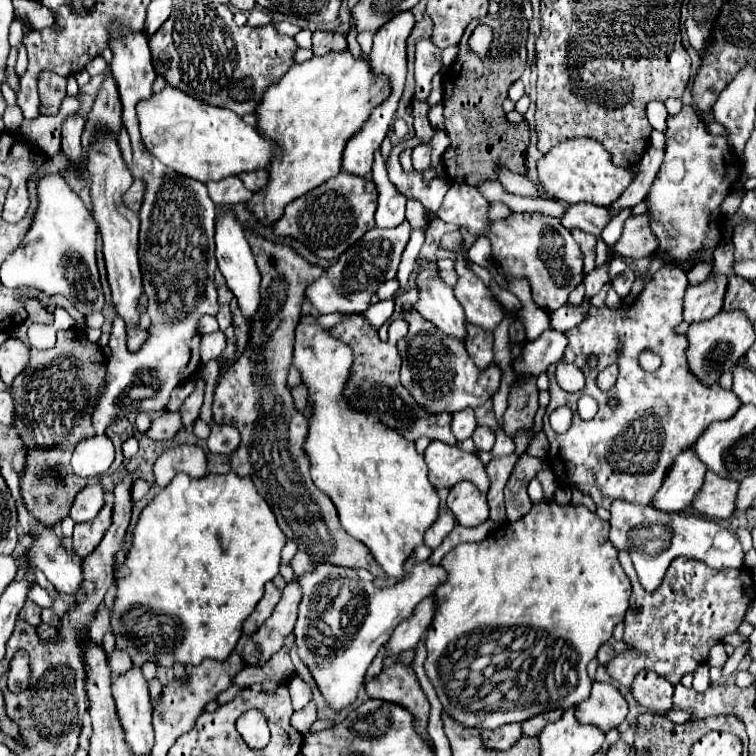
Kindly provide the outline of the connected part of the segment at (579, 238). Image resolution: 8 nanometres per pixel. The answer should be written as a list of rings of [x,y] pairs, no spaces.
[[[571,229],[571,233],[573,233],[577,245],[581,247],[583,255],[585,255],[583,273],[587,275],[587,273],[591,273],[595,269],[595,243],[597,243],[597,239],[593,235],[589,235],[589,233],[583,233],[581,229]]]

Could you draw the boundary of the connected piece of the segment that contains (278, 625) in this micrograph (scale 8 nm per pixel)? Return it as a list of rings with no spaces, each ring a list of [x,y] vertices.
[[[293,579],[283,589],[281,601],[277,603],[273,615],[251,637],[257,649],[249,649],[249,645],[243,649],[245,663],[263,665],[273,653],[277,653],[283,647],[285,635],[293,631],[293,625],[297,621],[299,603],[301,603],[301,585],[297,585],[297,579]]]

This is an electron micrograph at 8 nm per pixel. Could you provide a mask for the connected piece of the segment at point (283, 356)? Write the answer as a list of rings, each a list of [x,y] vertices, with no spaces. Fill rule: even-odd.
[[[245,227],[245,237],[251,245],[251,251],[255,255],[257,267],[259,267],[261,277],[263,277],[263,281],[261,281],[261,307],[259,307],[259,315],[257,315],[259,323],[255,323],[257,329],[253,329],[251,339],[249,339],[249,347],[245,349],[245,353],[227,369],[225,375],[219,377],[219,383],[217,383],[217,389],[215,389],[215,401],[213,401],[213,421],[233,425],[241,435],[241,443],[239,443],[237,451],[233,451],[229,457],[227,455],[207,455],[207,461],[209,461],[207,471],[219,475],[219,473],[223,473],[223,463],[225,463],[237,475],[249,475],[253,479],[255,487],[259,489],[259,493],[271,505],[281,531],[287,535],[287,539],[295,541],[299,551],[305,551],[311,557],[311,561],[331,563],[331,565],[337,565],[337,567],[353,567],[353,569],[365,567],[375,577],[385,577],[385,573],[375,563],[369,549],[361,541],[347,535],[345,529],[341,529],[337,509],[329,501],[329,497],[325,497],[313,485],[313,479],[309,475],[309,469],[311,469],[309,457],[303,449],[305,437],[307,437],[307,431],[309,431],[309,421],[307,421],[305,415],[301,415],[293,407],[291,391],[289,391],[289,385],[287,385],[287,371],[291,367],[291,353],[293,353],[293,341],[295,341],[293,333],[295,333],[295,327],[299,323],[305,287],[311,281],[315,281],[317,277],[321,277],[323,267],[311,265],[289,245],[263,239],[251,227]]]

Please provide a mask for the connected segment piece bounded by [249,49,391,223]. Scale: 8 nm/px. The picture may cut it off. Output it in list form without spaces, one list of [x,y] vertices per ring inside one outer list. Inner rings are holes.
[[[349,49],[341,53],[327,53],[323,57],[313,55],[309,61],[293,65],[281,77],[281,81],[273,83],[267,89],[261,105],[257,107],[257,117],[259,117],[257,127],[261,133],[281,143],[285,147],[285,153],[281,161],[275,161],[271,165],[269,185],[261,189],[259,193],[255,193],[249,201],[249,209],[255,213],[255,217],[261,219],[263,223],[275,223],[283,215],[283,209],[287,203],[309,193],[317,185],[323,185],[325,181],[333,179],[341,171],[341,157],[343,157],[343,149],[347,141],[365,125],[365,121],[369,121],[371,111],[381,101],[385,101],[389,93],[391,93],[389,79],[373,73],[369,59],[367,57],[355,59]]]

